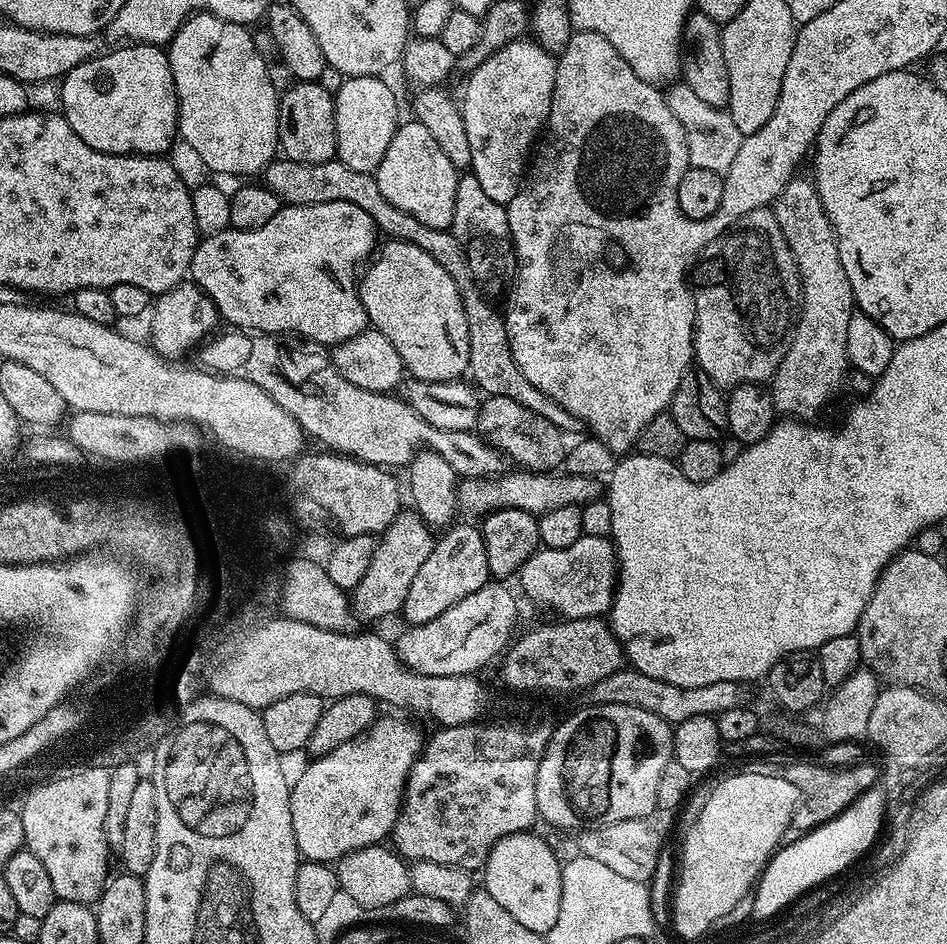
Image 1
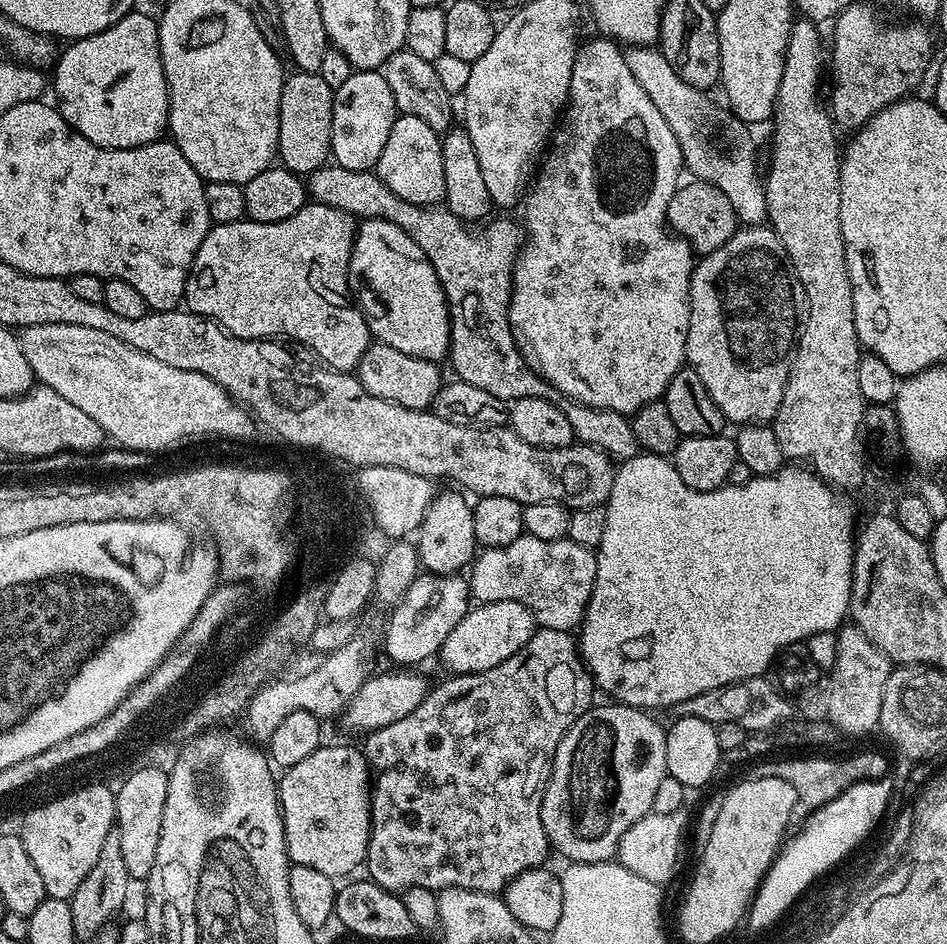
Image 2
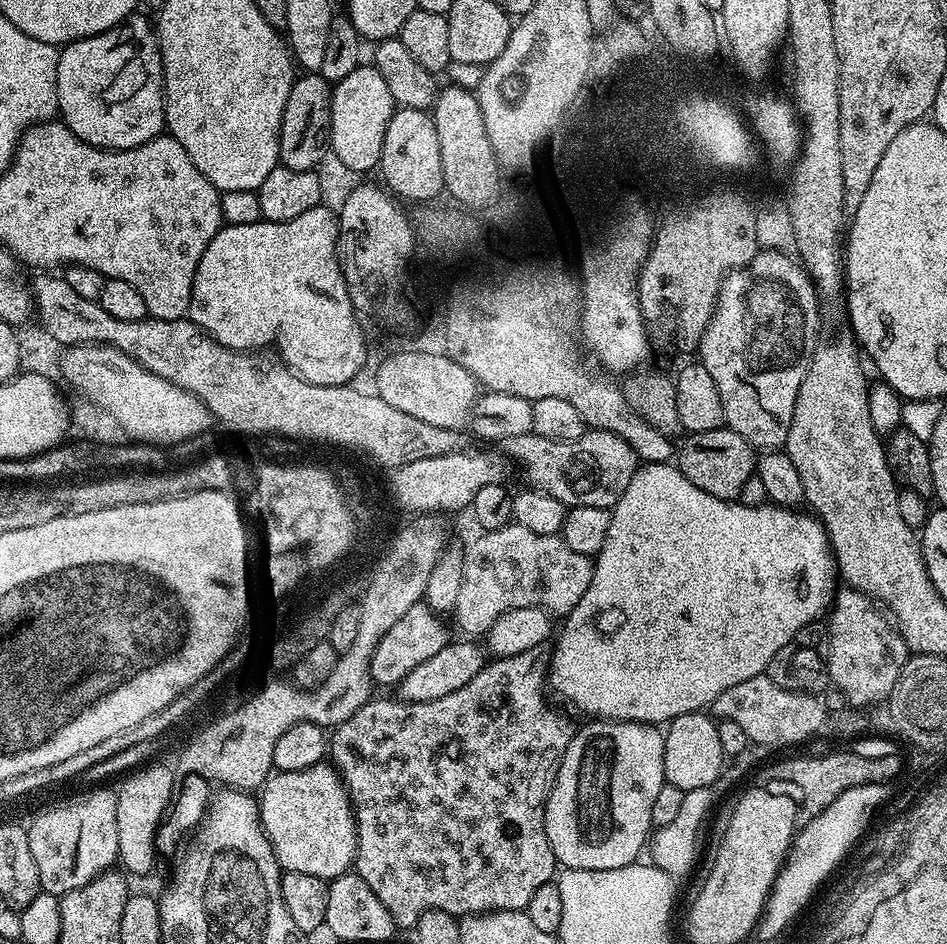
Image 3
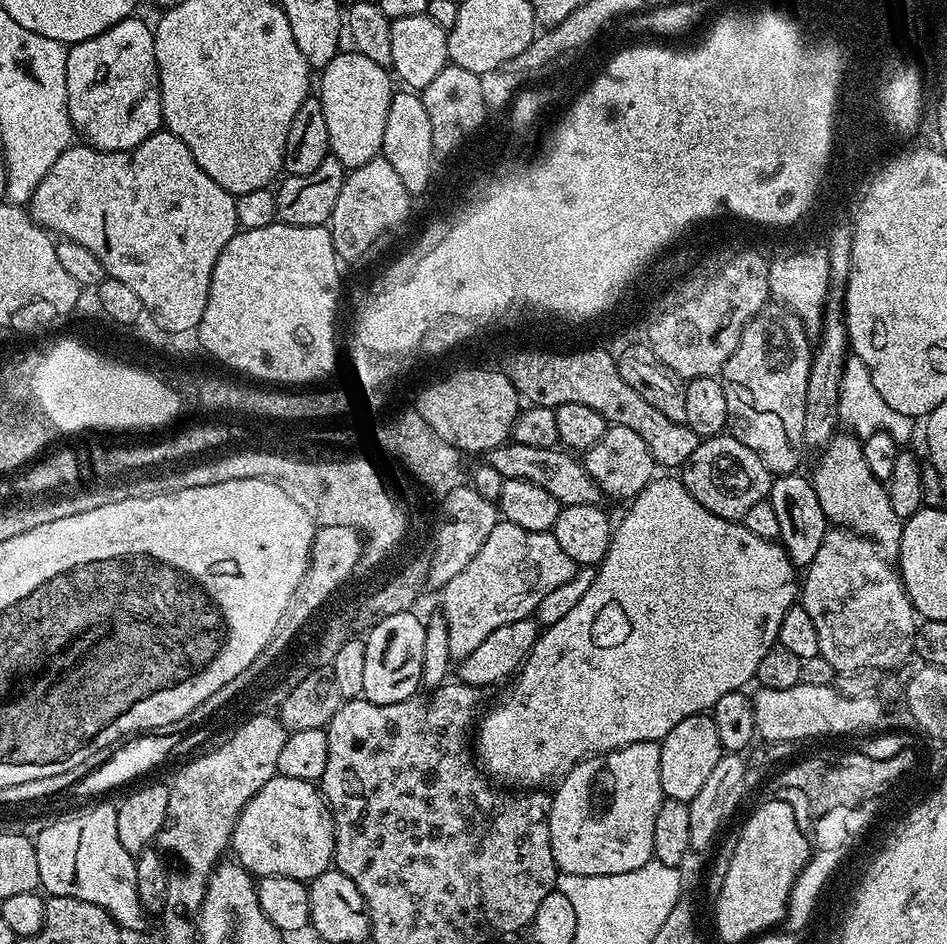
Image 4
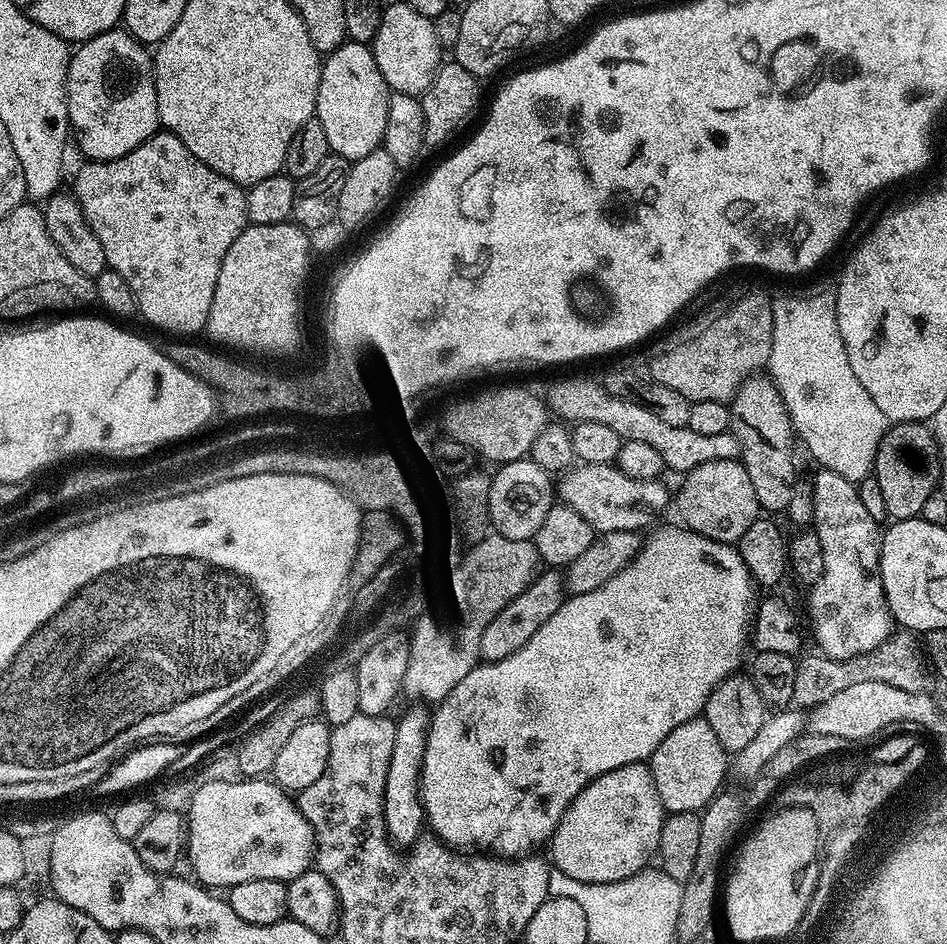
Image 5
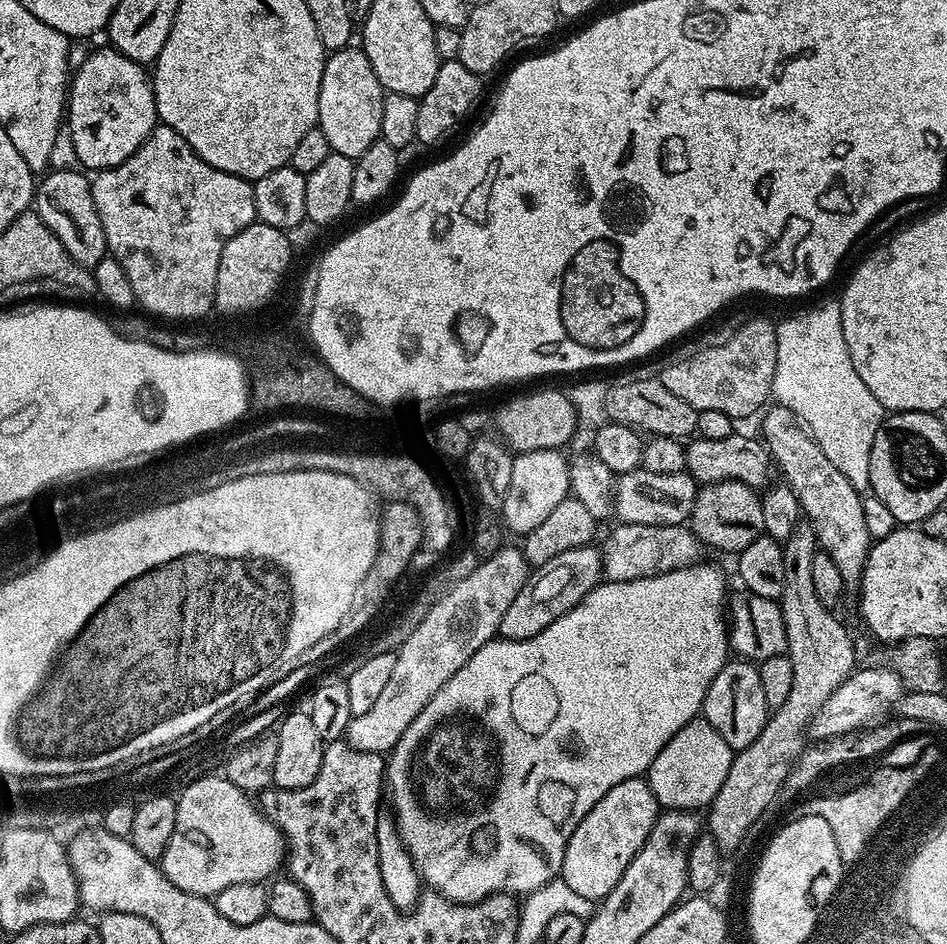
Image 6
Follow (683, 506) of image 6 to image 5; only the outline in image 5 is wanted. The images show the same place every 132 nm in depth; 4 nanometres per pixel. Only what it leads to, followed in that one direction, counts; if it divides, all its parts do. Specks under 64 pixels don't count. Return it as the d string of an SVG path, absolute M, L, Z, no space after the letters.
M577 463L567 469L558 480L558 496L568 507L578 510L586 522L598 534L601 532L634 532L639 533L664 507L670 504L670 488L663 484L663 479L643 480L630 478L615 463L610 464L585 464Z

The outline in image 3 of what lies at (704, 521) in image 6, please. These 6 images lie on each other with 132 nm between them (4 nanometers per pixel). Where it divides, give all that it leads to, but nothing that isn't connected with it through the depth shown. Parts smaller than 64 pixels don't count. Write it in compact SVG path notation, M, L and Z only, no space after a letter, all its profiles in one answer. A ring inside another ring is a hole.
M725 426L718 430L694 432L683 437L684 445L678 448L678 467L680 473L698 490L706 490L714 498L725 502L739 501L742 488L756 471L757 453L751 444L731 428ZM685 439L685 440L684 440ZM680 456L680 460L679 460Z

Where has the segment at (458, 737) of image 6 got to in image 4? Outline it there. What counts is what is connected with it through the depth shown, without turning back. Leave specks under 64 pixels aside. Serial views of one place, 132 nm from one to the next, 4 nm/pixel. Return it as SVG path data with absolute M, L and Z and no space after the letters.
M661 478L652 479L638 495L632 497L630 503L627 505L627 508L629 507L628 513L621 518L620 524L618 520L618 523L615 525L610 546L606 550L604 559L600 561L596 568L594 582L590 586L590 590L586 590L586 594L582 594L581 600L578 601L578 606L573 606L560 621L547 625L547 627L537 635L535 646L530 650L530 654L525 658L522 667L515 673L514 679L511 681L511 684L513 683L512 688L506 689L505 692L501 694L500 701L498 701L484 717L482 717L483 715L479 717L478 728L480 724L480 741L478 741L477 744L475 741L474 748L475 751L476 748L480 751L481 762L479 761L479 763L482 765L483 771L487 773L493 781L504 780L510 784L521 784L521 789L532 790L537 786L544 786L540 784L546 783L547 780L553 779L552 781L555 781L557 778L563 777L565 772L569 772L579 760L583 760L586 756L613 752L615 748L628 746L634 742L650 742L651 740L659 742L663 740L666 734L670 734L670 730L674 730L674 726L678 726L678 722L682 722L682 718L690 718L691 716L707 713L716 705L718 698L722 698L722 694L730 694L731 692L747 689L749 687L747 684L749 683L751 685L756 679L758 662L762 662L762 658L766 658L768 651L779 641L782 618L788 608L792 607L798 600L798 569L796 565L793 564L792 559L788 557L788 551L786 551L784 545L774 540L758 538L754 534L750 534L750 530L746 530L746 526L743 522L718 518L718 514L710 514L710 510L706 510L706 506L702 506L696 501L690 494L690 490L686 490L683 480L679 478L673 478L673 480L660 479Z

